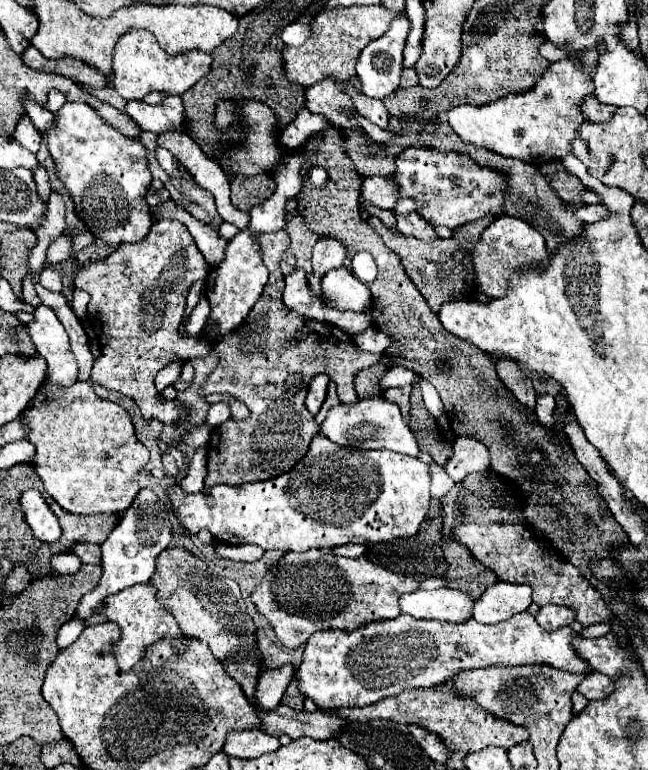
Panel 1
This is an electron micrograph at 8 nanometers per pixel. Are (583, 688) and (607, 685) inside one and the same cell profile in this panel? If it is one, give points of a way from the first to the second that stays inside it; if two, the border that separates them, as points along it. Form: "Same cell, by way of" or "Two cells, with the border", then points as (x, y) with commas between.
Same cell, by way of (595, 680)

